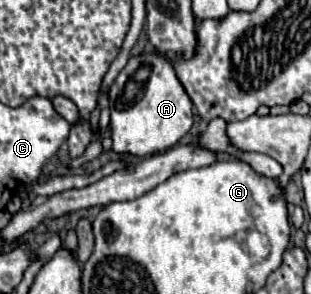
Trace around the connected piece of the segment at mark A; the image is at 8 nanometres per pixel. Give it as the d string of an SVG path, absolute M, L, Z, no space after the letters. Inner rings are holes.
M146 46L140 54L132 56L126 68L116 76L110 86L110 110L112 110L112 150L118 154L156 154L172 148L192 128L192 100L184 86L176 78L174 62L162 56L160 50ZM148 66L150 74L144 82L136 80L136 72Z

